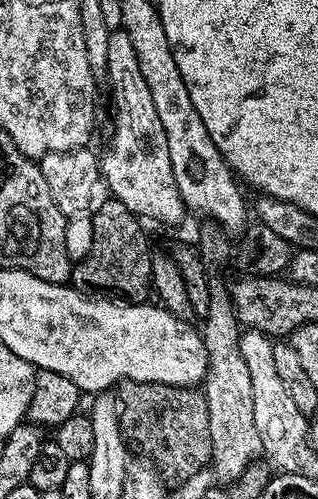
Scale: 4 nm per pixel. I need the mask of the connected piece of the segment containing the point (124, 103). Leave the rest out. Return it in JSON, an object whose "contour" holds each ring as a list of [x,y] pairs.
{"contour":[[[123,30],[113,31],[109,38],[109,58],[106,79],[116,84],[112,88],[112,104],[116,107],[116,121],[112,124],[112,145],[108,153],[103,153],[100,161],[100,175],[103,183],[108,183],[111,195],[122,206],[129,208],[135,216],[145,221],[157,220],[160,224],[180,224],[186,217],[186,209],[182,202],[182,194],[178,194],[178,186],[174,182],[174,170],[170,170],[170,149],[166,147],[166,130],[162,130],[162,122],[158,119],[158,110],[154,110],[154,98],[150,86],[142,78],[142,70],[138,66],[138,58],[134,54],[134,46]]]}

